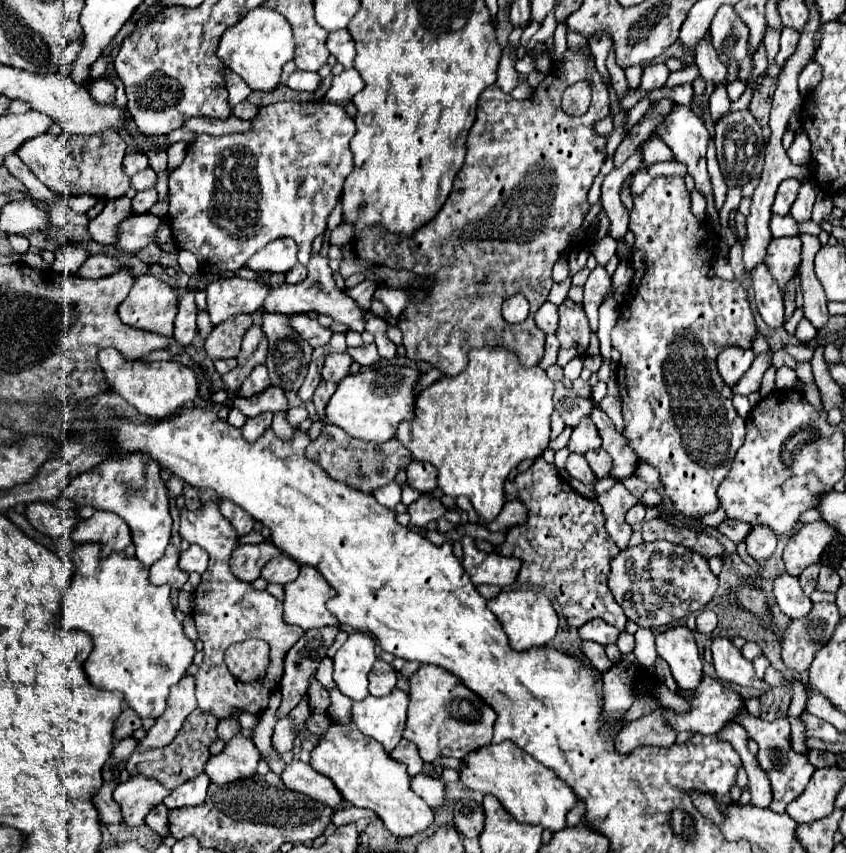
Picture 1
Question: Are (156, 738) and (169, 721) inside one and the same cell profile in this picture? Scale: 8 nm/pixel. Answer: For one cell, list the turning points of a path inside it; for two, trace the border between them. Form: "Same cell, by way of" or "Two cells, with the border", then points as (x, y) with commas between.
Same cell, by way of (168, 734)

